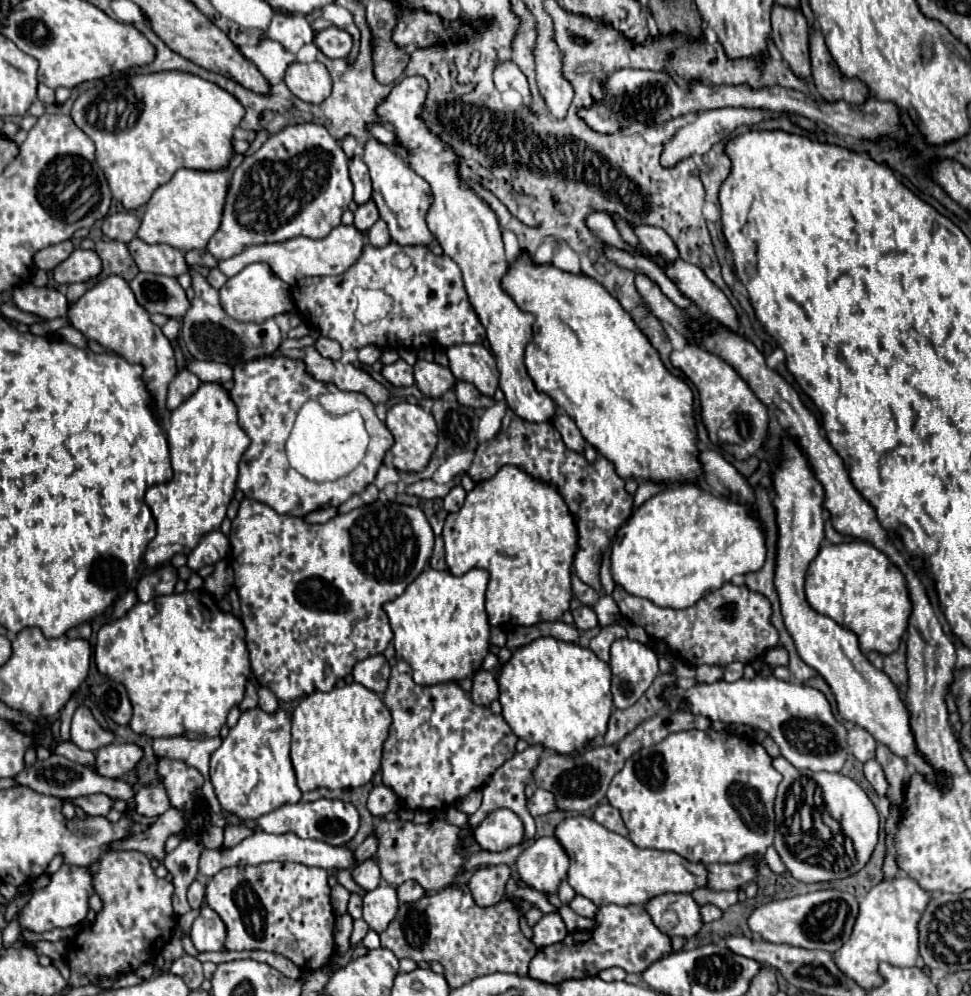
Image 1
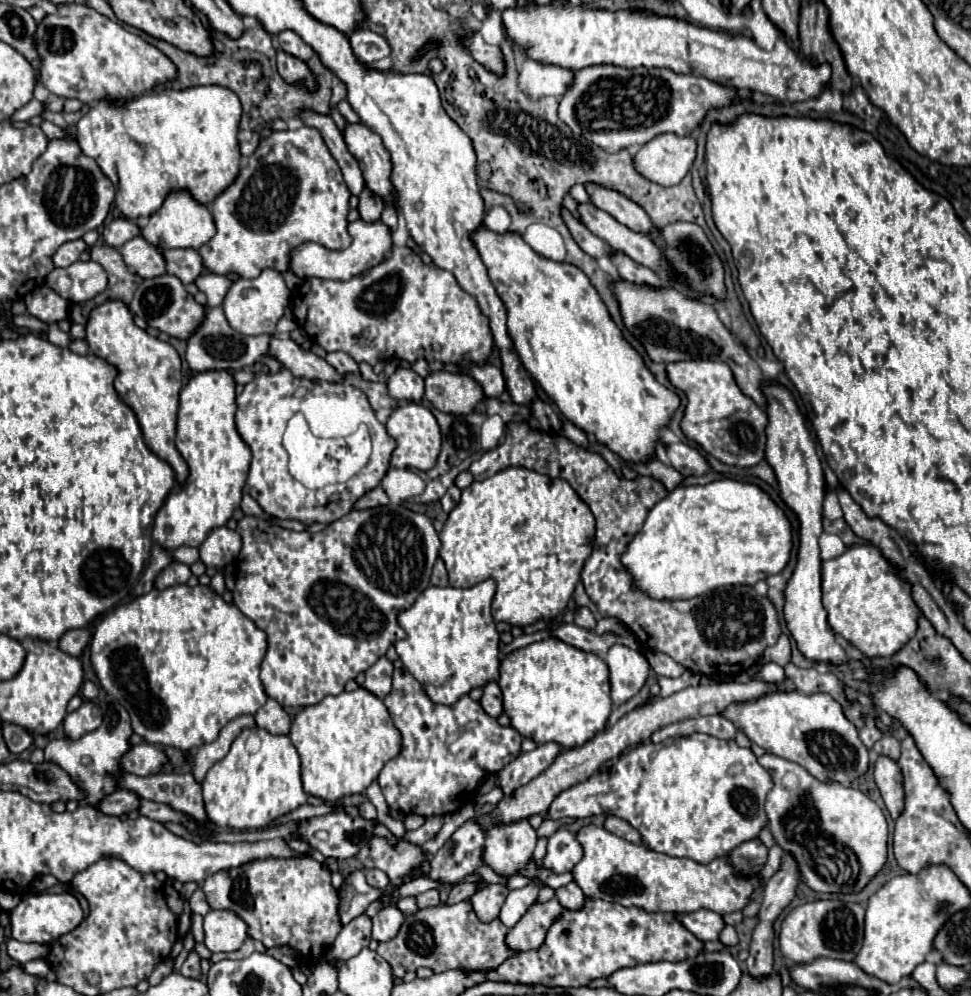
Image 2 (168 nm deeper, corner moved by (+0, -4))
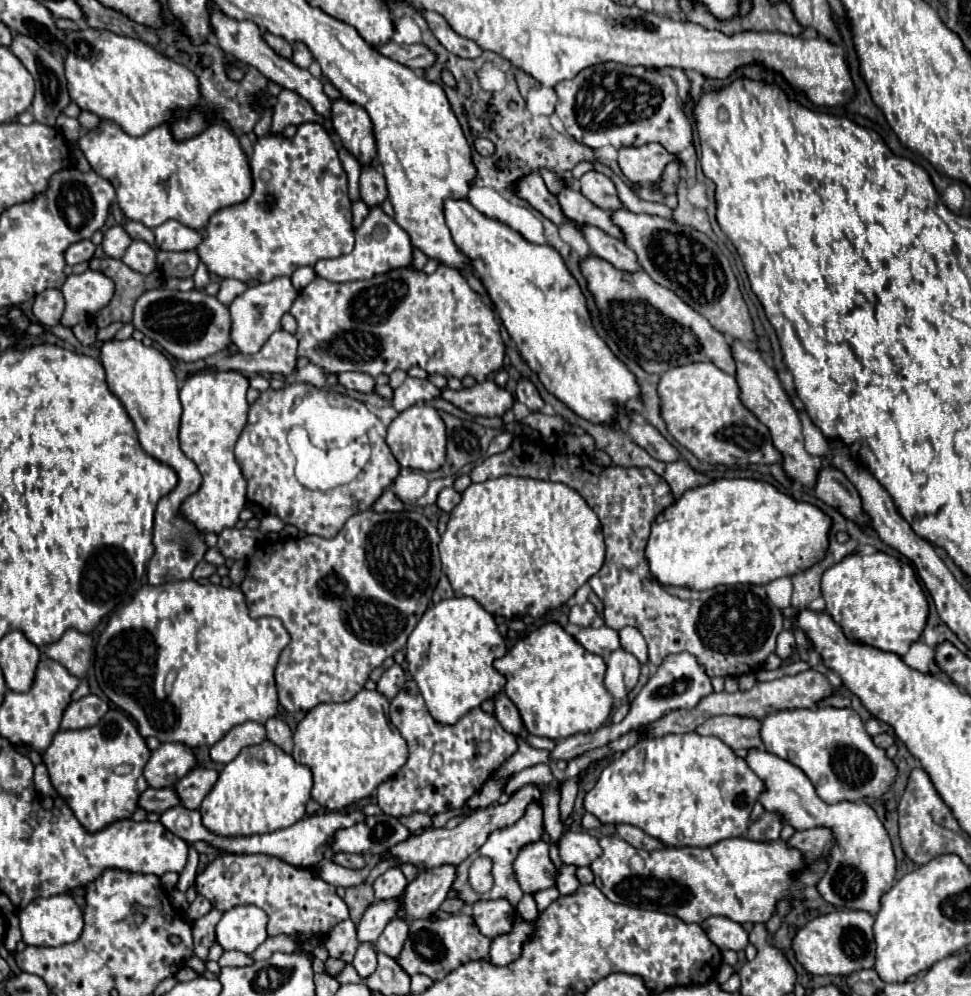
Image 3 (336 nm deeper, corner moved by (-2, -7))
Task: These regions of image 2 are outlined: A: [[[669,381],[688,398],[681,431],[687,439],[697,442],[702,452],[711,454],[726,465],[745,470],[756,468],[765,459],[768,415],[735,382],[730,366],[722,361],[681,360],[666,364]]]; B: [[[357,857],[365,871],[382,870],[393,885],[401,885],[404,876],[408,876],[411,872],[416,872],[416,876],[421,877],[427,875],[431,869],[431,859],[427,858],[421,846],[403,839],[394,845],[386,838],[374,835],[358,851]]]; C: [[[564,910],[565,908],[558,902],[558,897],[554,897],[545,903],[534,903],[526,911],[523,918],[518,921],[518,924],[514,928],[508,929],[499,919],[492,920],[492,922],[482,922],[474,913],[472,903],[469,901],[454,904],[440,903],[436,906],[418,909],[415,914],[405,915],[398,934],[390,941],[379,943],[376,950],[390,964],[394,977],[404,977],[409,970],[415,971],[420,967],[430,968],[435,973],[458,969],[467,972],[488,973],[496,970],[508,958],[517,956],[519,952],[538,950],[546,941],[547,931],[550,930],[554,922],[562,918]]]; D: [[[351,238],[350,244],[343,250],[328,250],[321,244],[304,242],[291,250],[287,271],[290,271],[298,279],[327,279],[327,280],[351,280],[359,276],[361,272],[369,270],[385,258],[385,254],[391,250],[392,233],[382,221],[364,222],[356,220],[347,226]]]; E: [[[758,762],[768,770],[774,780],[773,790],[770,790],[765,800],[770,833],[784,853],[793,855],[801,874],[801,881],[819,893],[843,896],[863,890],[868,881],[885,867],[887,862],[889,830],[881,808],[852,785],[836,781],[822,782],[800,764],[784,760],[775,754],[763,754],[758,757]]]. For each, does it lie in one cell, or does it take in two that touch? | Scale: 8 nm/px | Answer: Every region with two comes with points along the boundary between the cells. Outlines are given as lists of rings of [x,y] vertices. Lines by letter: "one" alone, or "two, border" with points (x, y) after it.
A: one
B: one
C: two, border (509, 929), (505, 935), (505, 941), (511, 948), (519, 951)
D: one
E: one

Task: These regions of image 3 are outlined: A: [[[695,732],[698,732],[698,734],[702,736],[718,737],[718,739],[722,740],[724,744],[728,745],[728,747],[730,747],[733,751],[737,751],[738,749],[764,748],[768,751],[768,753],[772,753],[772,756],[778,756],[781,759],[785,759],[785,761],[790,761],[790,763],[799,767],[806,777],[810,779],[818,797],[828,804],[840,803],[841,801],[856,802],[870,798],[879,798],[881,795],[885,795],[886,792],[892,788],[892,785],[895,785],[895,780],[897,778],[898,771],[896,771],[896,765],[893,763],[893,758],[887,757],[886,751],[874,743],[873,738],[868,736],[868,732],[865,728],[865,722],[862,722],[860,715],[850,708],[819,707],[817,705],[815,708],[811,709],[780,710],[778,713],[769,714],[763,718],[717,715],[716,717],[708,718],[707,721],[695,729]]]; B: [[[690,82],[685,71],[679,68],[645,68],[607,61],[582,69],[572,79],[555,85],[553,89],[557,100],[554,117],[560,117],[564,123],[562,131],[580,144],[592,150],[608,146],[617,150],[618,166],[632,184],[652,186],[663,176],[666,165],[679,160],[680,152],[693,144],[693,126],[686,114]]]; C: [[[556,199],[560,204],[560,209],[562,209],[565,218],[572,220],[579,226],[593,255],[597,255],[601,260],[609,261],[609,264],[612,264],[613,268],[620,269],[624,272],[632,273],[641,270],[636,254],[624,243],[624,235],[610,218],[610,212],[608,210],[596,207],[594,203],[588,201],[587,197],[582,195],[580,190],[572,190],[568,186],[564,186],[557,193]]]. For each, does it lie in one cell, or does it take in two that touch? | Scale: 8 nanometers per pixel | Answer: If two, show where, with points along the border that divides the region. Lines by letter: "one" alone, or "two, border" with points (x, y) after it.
A: two, border (761, 718), (759, 734), (763, 747)
B: two, border (617, 150), (624, 146), (639, 146), (644, 143), (657, 142), (677, 156)
C: two, border (579, 226), (583, 223), (592, 224), (609, 235), (622, 240)

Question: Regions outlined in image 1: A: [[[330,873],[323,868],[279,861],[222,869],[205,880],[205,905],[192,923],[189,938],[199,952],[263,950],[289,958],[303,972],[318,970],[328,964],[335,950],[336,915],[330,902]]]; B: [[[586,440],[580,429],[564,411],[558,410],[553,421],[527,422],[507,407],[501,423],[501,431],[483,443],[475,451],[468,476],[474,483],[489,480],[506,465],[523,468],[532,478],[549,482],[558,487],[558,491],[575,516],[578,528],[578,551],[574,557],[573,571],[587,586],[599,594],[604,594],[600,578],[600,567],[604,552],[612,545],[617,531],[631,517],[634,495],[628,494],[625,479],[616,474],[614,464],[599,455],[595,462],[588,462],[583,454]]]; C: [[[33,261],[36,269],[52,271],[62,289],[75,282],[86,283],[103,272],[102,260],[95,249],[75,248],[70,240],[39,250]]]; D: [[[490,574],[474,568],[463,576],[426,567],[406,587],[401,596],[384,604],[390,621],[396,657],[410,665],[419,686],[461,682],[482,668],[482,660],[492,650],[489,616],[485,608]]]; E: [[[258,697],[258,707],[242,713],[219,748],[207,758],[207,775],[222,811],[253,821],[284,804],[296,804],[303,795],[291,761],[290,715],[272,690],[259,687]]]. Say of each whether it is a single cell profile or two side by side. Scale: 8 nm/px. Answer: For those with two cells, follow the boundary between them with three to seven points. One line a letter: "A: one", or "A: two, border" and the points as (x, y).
A: two, border (205, 905), (217, 914), (226, 928), (226, 937), (223, 944), (225, 948)
B: two, border (552, 421), (551, 423), (561, 436), (561, 440), (571, 449), (582, 453)
C: two, border (75, 248), (62, 261), (50, 270)
D: one
E: two, border (281, 705), (273, 713), (267, 713), (260, 707), (257, 707)

